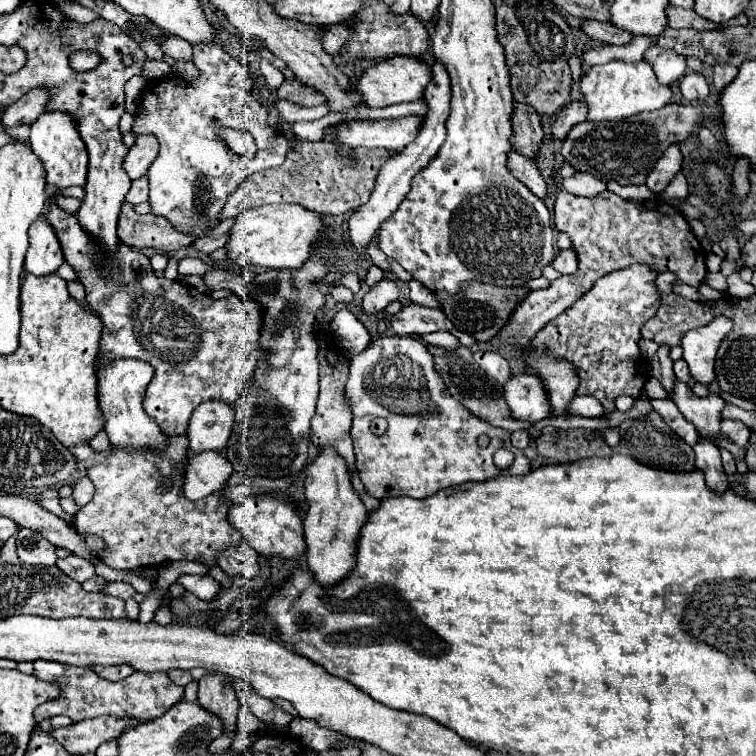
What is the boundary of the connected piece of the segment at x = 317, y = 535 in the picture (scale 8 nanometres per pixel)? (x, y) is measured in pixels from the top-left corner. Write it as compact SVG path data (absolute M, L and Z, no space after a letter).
M330 446L318 450L316 458L306 466L304 494L308 512L304 516L304 540L308 546L308 568L322 584L336 584L348 576L356 560L356 538L360 526L368 518L368 510L352 488L350 472L344 458Z

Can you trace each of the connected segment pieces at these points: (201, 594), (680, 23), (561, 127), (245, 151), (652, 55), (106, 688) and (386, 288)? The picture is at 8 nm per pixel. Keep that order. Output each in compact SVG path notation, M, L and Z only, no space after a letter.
M184 574L178 578L178 584L182 584L188 592L192 592L194 596L198 596L200 600L206 600L206 602L212 602L218 598L218 594L222 592L222 586L220 582L216 582L212 576L204 574L204 576L198 576L198 574Z
M668 4L666 8L666 18L668 18L670 28L694 28L694 30L712 30L714 28L712 22L704 22L704 18L694 14L694 10L676 8L672 4Z
M570 102L568 106L564 106L564 108L556 114L554 124L550 126L552 138L558 138L558 140L566 138L568 130L570 130L574 124L586 120L586 116L588 116L586 112L588 112L588 108L586 108L584 102Z
M222 130L222 140L240 156L246 158L254 158L256 156L256 144L250 132L242 132L242 130Z
M652 46L646 50L644 60L652 62L656 76L662 84L672 84L686 74L686 58L674 50L664 50L662 46Z
M34 662L34 676L44 682L54 682L60 686L60 696L54 700L48 700L34 710L34 720L42 722L46 718L64 714L72 722L80 722L94 716L128 716L136 718L140 722L154 720L162 716L166 710L170 710L174 704L178 704L184 696L184 688L174 684L166 672L156 674L140 674L134 672L128 678L120 682L108 682L100 678L94 670L88 668L76 668L76 666L60 666L60 662Z
M382 278L380 282L376 282L364 296L362 308L368 314L382 314L384 308L400 298L400 288L396 284L396 280L390 278Z

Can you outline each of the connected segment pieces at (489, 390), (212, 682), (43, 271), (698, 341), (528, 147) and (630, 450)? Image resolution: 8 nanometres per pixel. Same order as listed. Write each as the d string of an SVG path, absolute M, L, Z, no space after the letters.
M456 346L456 348L446 348L444 356L436 356L434 358L434 368L436 372L442 376L450 396L458 402L462 402L464 408L468 408L474 416L478 416L480 420L504 428L504 430L528 430L532 424L528 422L516 422L510 414L508 414L508 406L504 402L504 388L500 382L496 382L494 378L490 378L488 374L484 374L484 370L480 370L480 366L476 366L474 358L472 358L472 350L466 346Z
M208 674L206 678L198 680L198 698L196 704L200 704L206 712L218 716L224 724L224 734L232 734L238 730L238 710L240 700L230 686L228 676L224 674Z
M38 216L32 222L28 236L30 236L30 246L28 246L24 270L36 276L46 276L56 272L64 262L64 254L60 240L54 228L48 224L46 216Z
M716 318L712 326L690 330L682 338L684 360L688 362L690 374L696 382L710 384L714 380L716 346L720 346L720 338L724 338L724 334L728 334L728 322L724 322L724 318Z
M528 104L514 106L512 126L514 126L512 148L518 154L524 154L536 160L536 150L542 146L542 140L544 140L544 128L536 110L532 110Z
M648 412L644 416L638 416L638 418L632 418L620 424L620 454L626 454L638 460L640 464L668 470L668 472L696 470L692 446L688 446L680 436L676 436L656 412Z

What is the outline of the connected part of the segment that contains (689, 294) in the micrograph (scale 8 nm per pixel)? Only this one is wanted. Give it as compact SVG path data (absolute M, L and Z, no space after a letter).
M676 280L676 282L672 284L672 290L674 290L674 294L678 294L678 296L682 296L682 298L688 298L688 300L696 300L696 298L698 298L698 290L682 284L680 280Z

